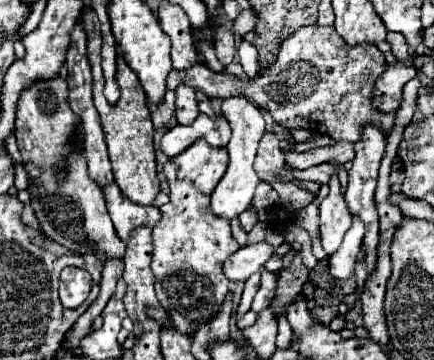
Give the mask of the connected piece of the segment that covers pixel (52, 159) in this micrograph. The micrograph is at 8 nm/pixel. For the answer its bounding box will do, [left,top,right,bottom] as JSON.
[16,76,126,258]

